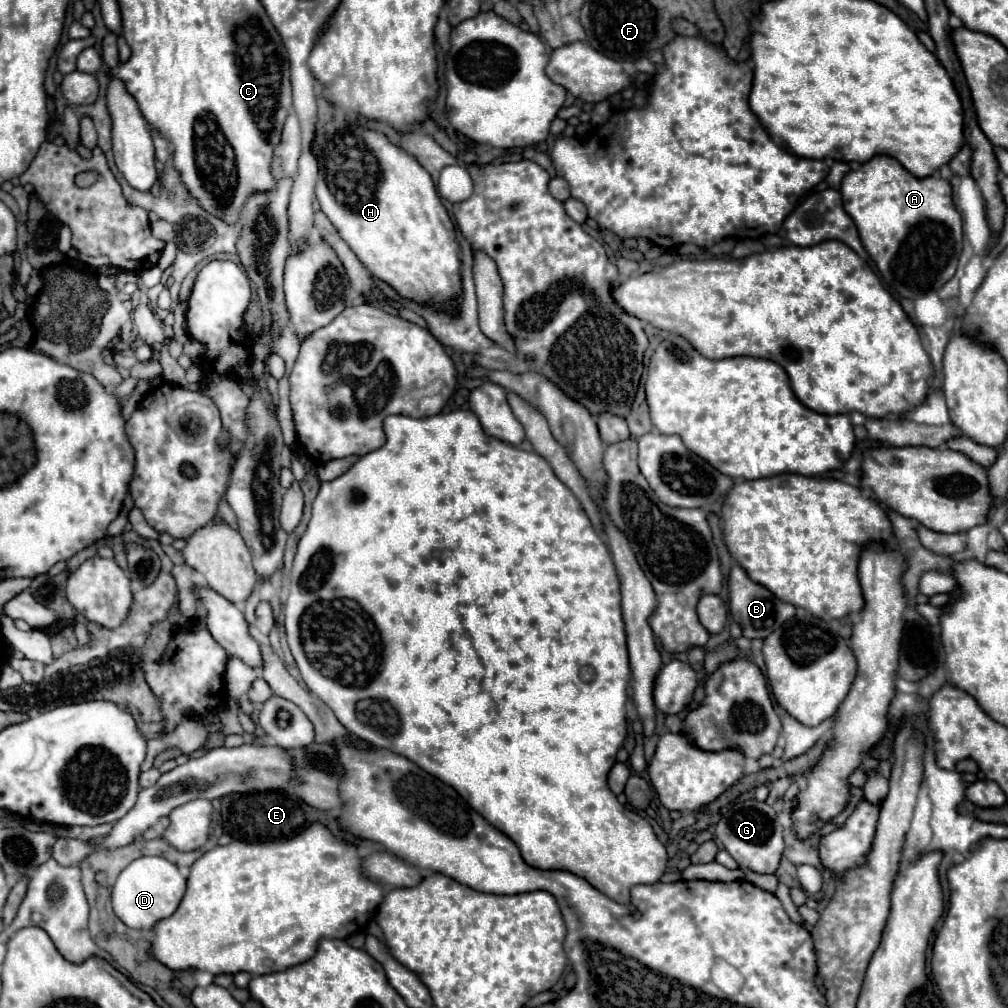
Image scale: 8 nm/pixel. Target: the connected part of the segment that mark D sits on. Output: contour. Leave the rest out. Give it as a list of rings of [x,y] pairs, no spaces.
[[[140,857],[132,861],[116,879],[112,889],[112,905],[116,915],[132,929],[150,931],[160,919],[170,917],[180,905],[186,891],[186,879],[178,867],[164,857]]]

